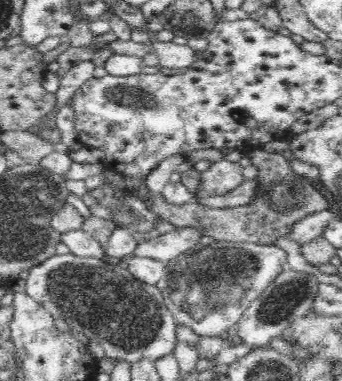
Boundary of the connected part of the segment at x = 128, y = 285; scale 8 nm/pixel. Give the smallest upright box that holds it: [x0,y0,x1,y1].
[25,254,178,365]

